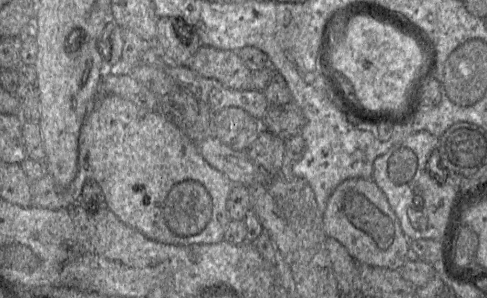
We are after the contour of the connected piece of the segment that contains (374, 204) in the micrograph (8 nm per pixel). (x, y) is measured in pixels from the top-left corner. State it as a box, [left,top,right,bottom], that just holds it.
[323,178,410,270]

